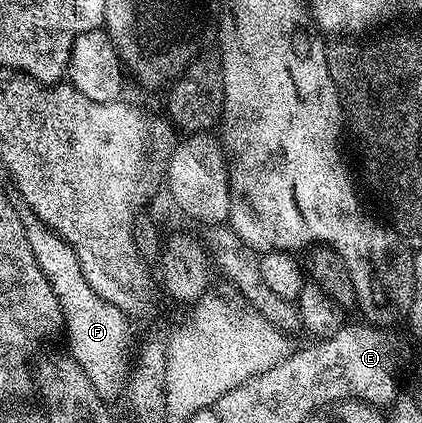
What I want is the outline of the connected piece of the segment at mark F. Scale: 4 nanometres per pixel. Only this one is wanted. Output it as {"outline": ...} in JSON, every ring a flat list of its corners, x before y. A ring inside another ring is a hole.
{"outline":[[32,212,26,213,24,220,27,240,31,240,31,252,35,252,39,268,43,268,43,274,47,276,64,312,68,353,86,372,101,399,113,402,115,398,121,398,133,364,132,321,121,309,107,304,107,300,87,284,87,276,83,276,83,268,79,266,79,256,65,238]]}

